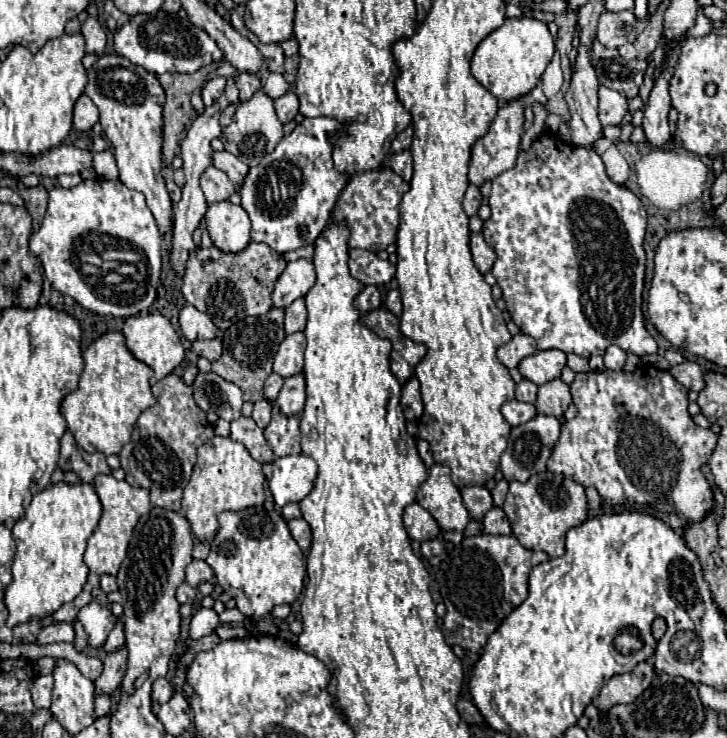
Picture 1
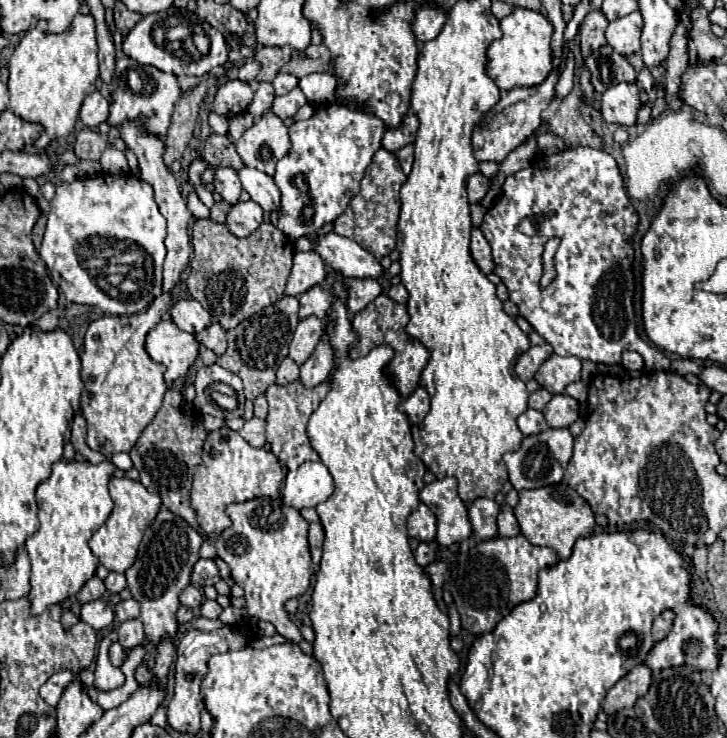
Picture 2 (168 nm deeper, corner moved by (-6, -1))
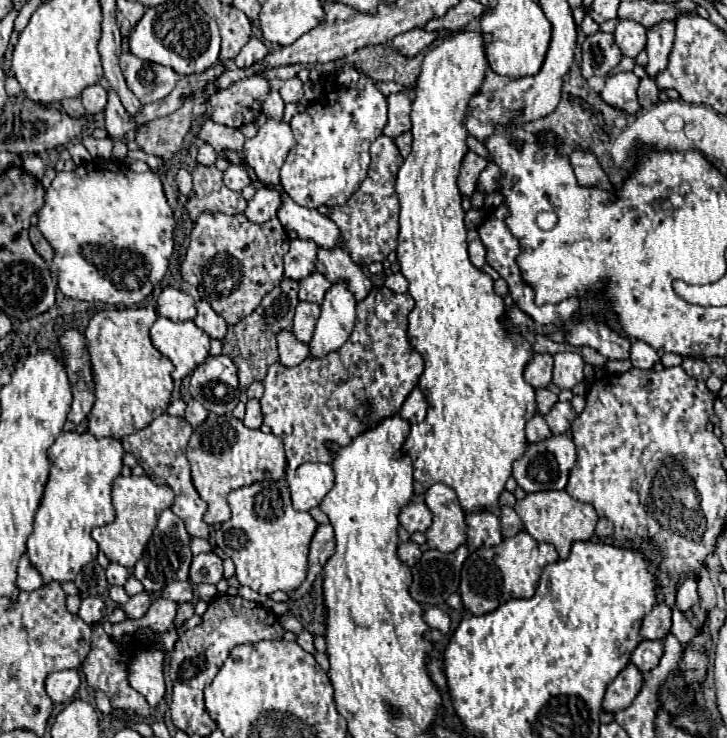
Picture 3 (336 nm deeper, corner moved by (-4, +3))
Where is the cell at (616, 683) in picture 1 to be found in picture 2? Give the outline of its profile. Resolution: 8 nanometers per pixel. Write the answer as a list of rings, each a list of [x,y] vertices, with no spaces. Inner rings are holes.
[[[641,664],[635,666],[627,676],[623,676],[609,692],[603,702],[603,710],[607,714],[615,714],[619,710],[631,708],[639,696],[643,696],[649,690],[651,684],[651,670]]]

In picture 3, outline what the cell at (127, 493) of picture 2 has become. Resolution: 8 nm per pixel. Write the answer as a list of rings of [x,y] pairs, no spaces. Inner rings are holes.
[[[117,476],[113,482],[113,508],[115,508],[115,520],[107,526],[95,528],[91,532],[93,540],[97,542],[99,550],[109,558],[109,562],[121,564],[127,570],[135,566],[135,562],[141,558],[153,528],[157,524],[159,510],[165,510],[173,504],[173,492],[169,486],[157,486],[147,476]]]

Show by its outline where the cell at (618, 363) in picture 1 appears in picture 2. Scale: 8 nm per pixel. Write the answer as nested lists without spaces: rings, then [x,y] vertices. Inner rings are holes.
[[[625,352],[621,366],[627,370],[641,370],[645,366],[645,362],[643,362],[643,356],[639,352]]]

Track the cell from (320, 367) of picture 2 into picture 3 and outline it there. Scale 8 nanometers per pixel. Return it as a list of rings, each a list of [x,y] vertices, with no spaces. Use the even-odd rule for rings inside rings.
[[[333,284],[329,288],[309,344],[311,358],[323,358],[345,344],[355,324],[355,304],[357,302],[345,284]]]

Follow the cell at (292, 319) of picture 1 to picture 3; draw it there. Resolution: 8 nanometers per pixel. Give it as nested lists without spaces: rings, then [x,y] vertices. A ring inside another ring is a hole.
[[[313,272],[311,276],[307,276],[299,282],[299,300],[321,304],[327,288],[331,288],[331,282],[325,280],[325,276],[321,276],[319,272]]]

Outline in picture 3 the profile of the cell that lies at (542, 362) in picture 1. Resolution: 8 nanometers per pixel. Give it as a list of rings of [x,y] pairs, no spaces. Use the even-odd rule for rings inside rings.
[[[557,352],[553,366],[553,384],[563,388],[573,388],[583,380],[583,358],[577,352]]]

